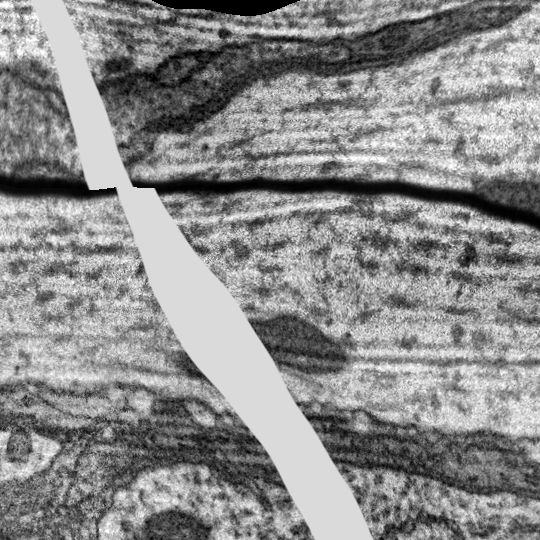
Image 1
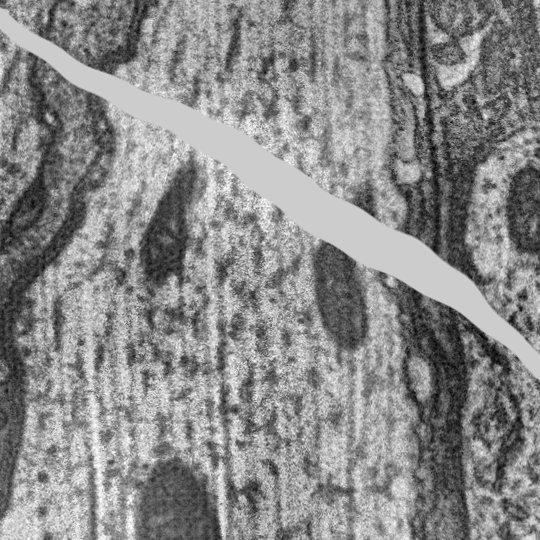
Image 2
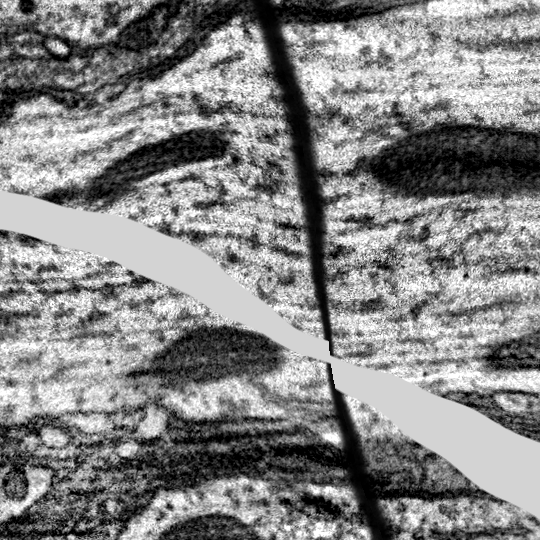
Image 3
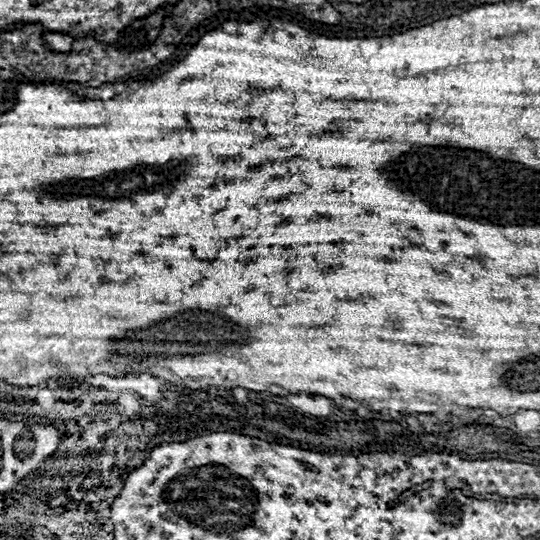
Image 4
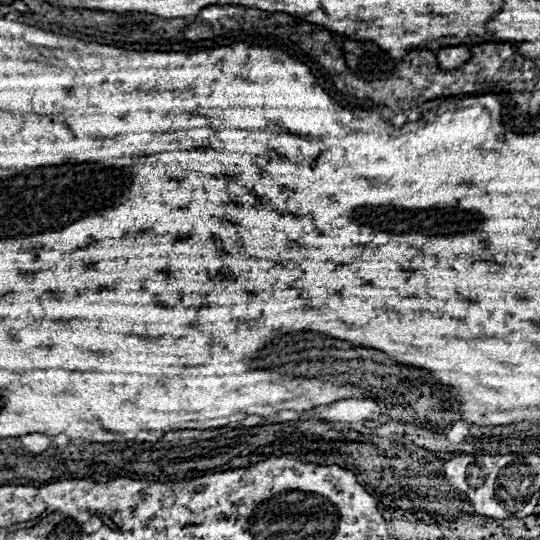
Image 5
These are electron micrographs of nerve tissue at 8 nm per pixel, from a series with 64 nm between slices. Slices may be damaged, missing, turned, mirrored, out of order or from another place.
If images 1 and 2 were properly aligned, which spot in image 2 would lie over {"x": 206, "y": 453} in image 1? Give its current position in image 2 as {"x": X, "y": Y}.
{"x": 449, "y": 240}

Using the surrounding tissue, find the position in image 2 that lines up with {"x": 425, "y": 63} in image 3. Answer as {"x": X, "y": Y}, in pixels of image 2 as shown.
{"x": 67, "y": 502}

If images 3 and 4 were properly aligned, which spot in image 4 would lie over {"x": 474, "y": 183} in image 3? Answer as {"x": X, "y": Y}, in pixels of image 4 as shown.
{"x": 487, "y": 214}

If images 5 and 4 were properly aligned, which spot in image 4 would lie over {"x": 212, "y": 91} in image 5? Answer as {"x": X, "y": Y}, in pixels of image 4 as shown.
{"x": 306, "y": 73}

